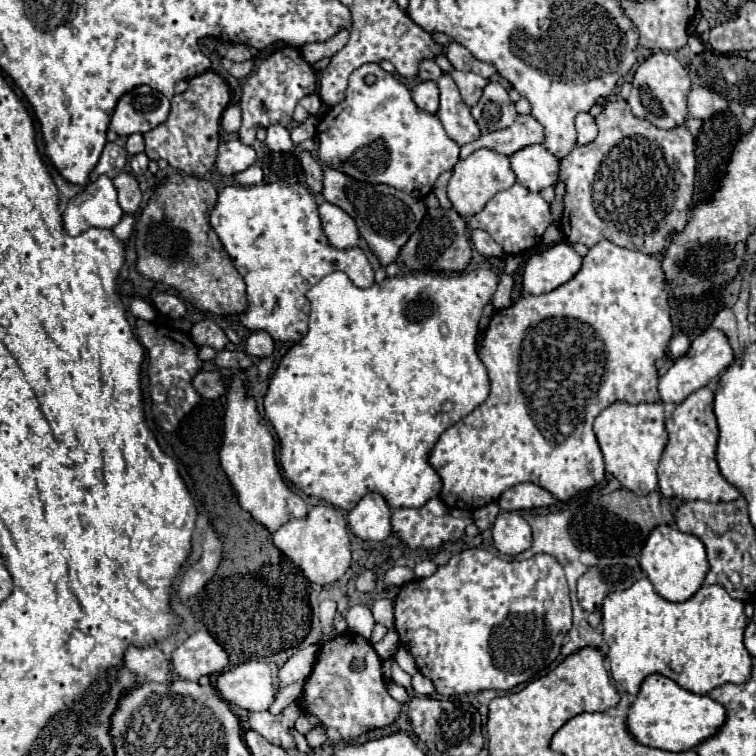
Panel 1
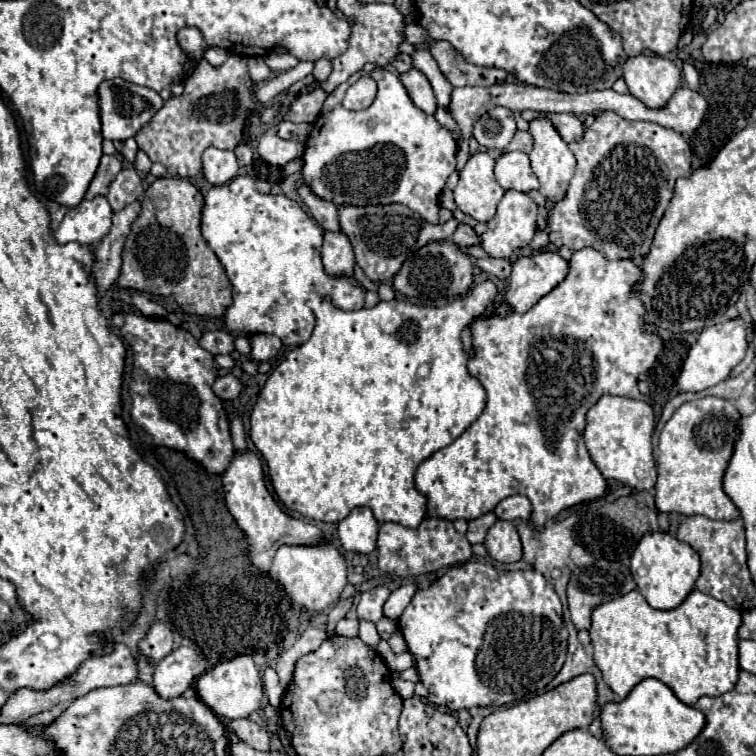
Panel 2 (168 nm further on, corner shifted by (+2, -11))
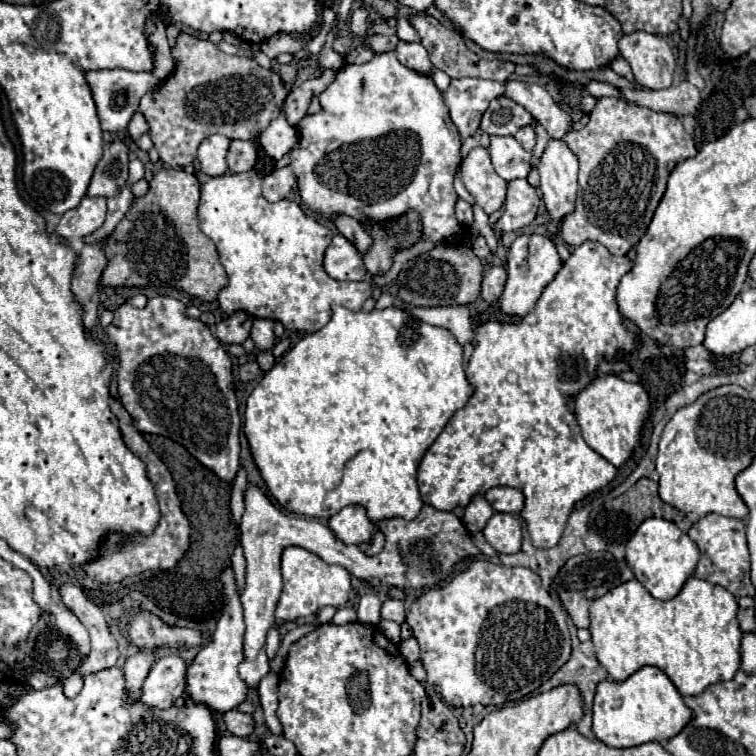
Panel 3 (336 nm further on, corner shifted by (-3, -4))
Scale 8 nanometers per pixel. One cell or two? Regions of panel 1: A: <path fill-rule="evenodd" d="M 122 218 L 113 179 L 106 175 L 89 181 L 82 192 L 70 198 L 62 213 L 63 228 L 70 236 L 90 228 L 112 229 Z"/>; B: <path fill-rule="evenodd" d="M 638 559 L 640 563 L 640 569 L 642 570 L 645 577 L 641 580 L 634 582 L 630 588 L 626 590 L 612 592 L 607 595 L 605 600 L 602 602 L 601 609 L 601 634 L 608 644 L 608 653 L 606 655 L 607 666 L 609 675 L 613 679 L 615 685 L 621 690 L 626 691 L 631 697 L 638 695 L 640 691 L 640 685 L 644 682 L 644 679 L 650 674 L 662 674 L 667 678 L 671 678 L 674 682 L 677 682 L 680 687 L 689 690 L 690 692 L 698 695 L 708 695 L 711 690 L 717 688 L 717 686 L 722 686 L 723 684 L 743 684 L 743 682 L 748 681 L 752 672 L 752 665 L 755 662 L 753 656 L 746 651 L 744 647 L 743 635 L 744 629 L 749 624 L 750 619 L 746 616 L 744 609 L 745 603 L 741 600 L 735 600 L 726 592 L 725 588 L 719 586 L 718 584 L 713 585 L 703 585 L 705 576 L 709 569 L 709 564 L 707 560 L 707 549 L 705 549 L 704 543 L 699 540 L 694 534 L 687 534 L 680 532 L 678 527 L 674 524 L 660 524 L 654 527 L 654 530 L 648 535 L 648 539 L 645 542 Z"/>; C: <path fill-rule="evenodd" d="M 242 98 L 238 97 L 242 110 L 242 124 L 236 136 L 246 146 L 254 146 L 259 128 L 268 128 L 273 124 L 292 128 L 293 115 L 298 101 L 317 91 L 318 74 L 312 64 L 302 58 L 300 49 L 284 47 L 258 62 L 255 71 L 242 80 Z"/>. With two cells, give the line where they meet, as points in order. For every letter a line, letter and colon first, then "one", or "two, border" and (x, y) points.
A: one
B: two, border (645, 576), (653, 589), (670, 601), (685, 600), (702, 584)
C: one

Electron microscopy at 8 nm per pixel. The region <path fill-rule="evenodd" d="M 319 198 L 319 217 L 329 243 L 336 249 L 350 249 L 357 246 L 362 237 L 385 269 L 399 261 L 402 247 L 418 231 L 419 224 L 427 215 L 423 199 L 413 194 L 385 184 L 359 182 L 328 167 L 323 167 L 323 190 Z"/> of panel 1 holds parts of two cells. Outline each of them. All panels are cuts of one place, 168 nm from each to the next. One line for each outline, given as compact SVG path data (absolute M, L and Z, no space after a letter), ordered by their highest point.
M323 167L323 190L319 198L342 208L342 211L353 218L360 237L366 240L368 248L385 269L393 262L399 261L402 247L410 236L418 231L419 224L427 215L427 206L423 199L416 198L413 194L385 184L359 182L328 167Z
M320 200L319 217L326 239L336 249L350 249L359 244L360 235L352 217L342 208Z

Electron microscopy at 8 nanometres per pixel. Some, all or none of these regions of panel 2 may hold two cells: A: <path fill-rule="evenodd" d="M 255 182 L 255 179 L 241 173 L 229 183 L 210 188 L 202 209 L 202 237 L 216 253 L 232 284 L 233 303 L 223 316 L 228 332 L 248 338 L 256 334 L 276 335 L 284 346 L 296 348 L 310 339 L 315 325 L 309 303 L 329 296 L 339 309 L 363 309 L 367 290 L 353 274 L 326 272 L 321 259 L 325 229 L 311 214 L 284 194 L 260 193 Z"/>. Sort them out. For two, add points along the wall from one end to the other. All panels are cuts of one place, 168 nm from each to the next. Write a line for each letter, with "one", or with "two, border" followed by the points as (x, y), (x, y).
A: one

